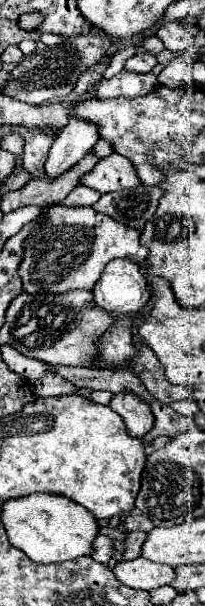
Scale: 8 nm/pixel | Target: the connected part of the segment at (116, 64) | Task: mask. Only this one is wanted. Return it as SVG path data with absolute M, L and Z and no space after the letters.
M130 45L130 47L126 47L126 49L122 49L120 53L116 53L114 57L112 57L112 61L110 61L110 65L108 65L108 69L104 71L104 79L110 79L110 77L114 77L116 73L120 73L122 69L124 69L124 63L126 63L126 59L128 57L132 57L134 55L134 51L136 51L136 47L134 45Z

